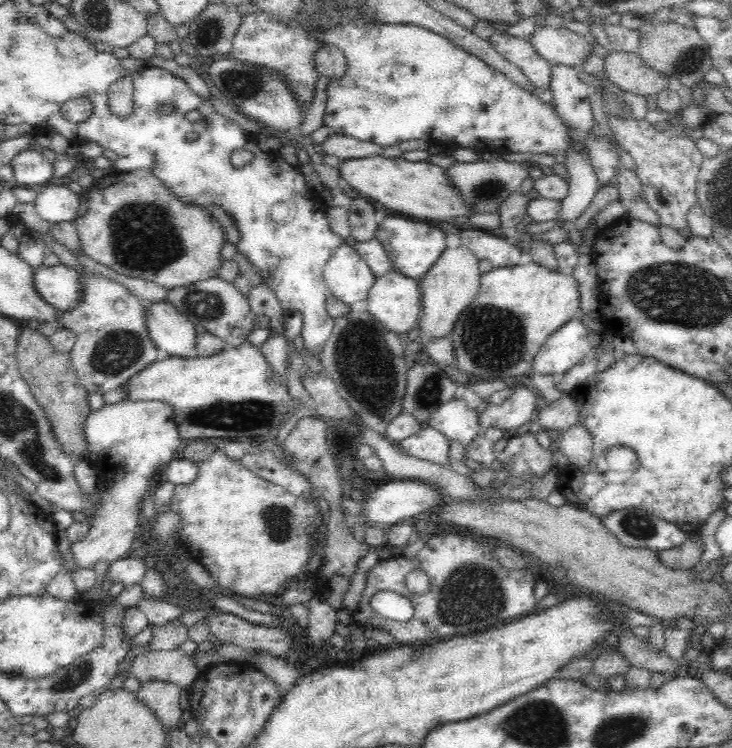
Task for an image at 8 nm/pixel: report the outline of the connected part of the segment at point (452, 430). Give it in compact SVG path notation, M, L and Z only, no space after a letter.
M458 395L438 406L425 425L438 430L450 442L458 441L465 446L476 438L480 429L477 412L470 410Z

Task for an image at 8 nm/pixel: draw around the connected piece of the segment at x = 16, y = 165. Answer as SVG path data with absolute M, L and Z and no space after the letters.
M34 147L19 152L9 165L13 170L12 181L18 187L40 188L53 177L53 162Z

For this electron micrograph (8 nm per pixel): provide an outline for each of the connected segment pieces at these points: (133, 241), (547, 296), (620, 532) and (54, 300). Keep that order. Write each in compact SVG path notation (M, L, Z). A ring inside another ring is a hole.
M149 170L117 172L115 184L104 189L100 184L98 178L87 198L87 212L74 220L81 252L118 274L153 280L165 289L215 276L224 262L219 257L222 228L206 208L182 206Z
M534 262L528 265L514 265L514 266L499 266L492 267L488 272L482 273L479 278L478 292L472 299L472 302L458 314L457 319L452 325L452 330L449 332L450 342L454 349L455 366L459 372L465 372L474 381L496 381L502 380L510 383L519 383L526 381L526 377L532 372L533 360L536 353L542 348L545 340L558 330L563 324L566 324L575 314L579 314L579 294L577 291L577 282L574 280L572 272L558 272L554 270L548 270L544 266L540 266Z
M627 506L605 515L599 516L602 525L624 546L657 551L678 548L688 539L676 524L656 518L644 508Z
M64 264L34 268L33 287L40 298L58 311L68 310L79 301L81 288L75 269Z

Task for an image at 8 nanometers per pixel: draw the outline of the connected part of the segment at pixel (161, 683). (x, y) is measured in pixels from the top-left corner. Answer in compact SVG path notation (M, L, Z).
M148 680L136 691L138 701L154 710L156 717L162 721L166 732L174 726L181 726L180 694L183 688L164 680Z

